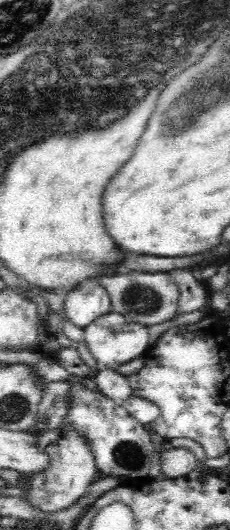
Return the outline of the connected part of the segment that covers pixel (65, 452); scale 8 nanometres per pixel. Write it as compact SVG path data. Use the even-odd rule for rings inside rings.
M65 422L56 430L44 429L41 434L36 435L35 445L40 452L47 454L48 462L35 476L30 473L22 474L21 488L25 495L21 499L43 514L68 510L88 492L92 482L96 480L96 467L88 445L79 437L73 426L67 426Z

